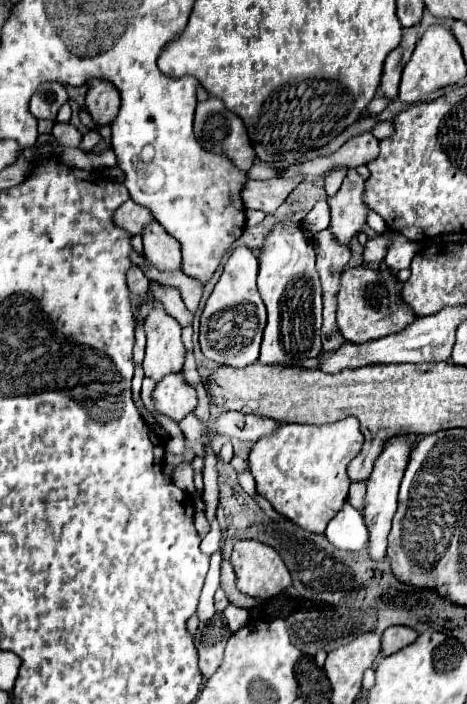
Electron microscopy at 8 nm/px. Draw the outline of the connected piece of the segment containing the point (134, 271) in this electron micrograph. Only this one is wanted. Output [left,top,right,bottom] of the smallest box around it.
[127,264,149,294]

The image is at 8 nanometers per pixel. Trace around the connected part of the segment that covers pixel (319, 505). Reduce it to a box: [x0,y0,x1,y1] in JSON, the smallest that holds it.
[249,416,363,534]

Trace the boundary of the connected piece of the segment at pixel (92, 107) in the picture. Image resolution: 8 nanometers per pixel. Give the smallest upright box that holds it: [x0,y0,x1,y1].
[85,80,119,126]

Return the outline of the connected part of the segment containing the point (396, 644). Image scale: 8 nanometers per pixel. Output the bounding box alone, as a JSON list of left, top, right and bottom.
[381,626,419,656]

